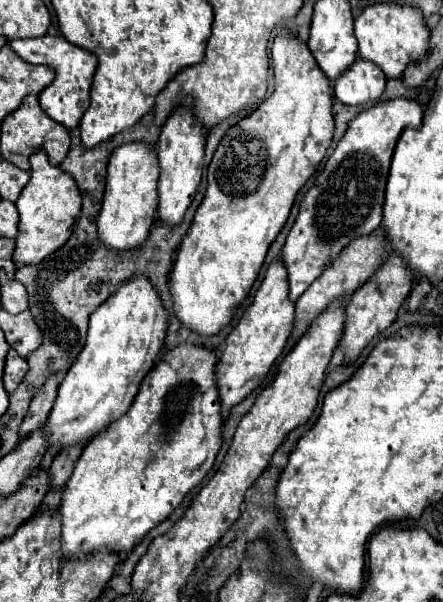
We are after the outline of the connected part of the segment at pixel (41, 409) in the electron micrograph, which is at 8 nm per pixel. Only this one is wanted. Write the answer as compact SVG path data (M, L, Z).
M52 376L46 380L46 384L36 392L36 396L32 398L32 404L28 408L26 418L20 424L20 438L26 438L28 434L32 434L34 430L40 428L40 424L44 424L50 408L54 406L54 398L56 398L56 390L58 390L58 376Z

